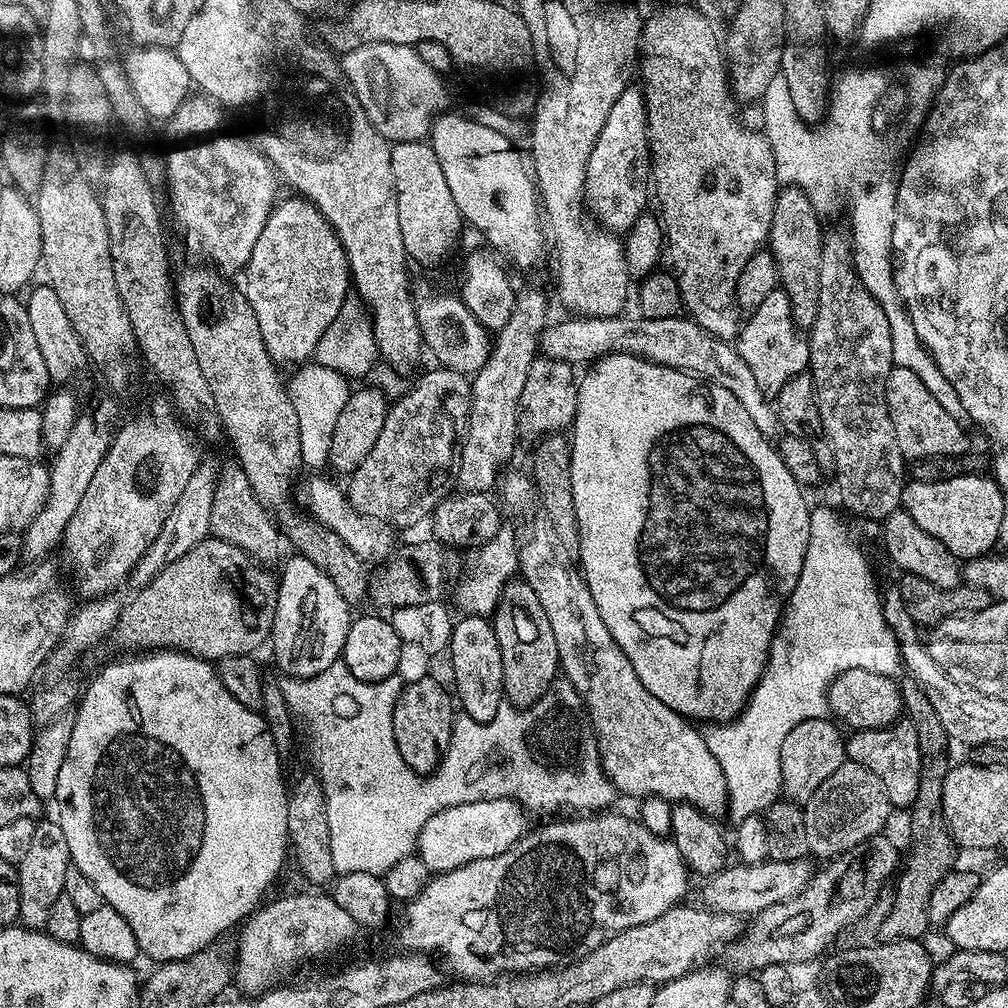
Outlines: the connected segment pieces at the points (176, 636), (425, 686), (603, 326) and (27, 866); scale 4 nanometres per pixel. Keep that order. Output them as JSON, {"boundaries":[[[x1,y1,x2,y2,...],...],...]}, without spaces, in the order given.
{"boundaries":[[[209,538,198,542,198,546,194,546,194,550,186,550,186,554,182,554,182,558,178,558,178,562,170,562,170,566,166,566,166,570,162,570,156,575,148,585,139,589,135,593,136,596,131,601,125,603,123,611,120,612,120,623,118,625,118,636,125,640,128,644,133,644,136,650,179,650,188,653,190,656,199,656,201,660,209,662,219,662,227,656,251,656,257,650,255,648,265,647,266,641,272,634,272,623,274,622,274,614,276,613,276,588,273,585,263,584,256,576,248,573,248,564,250,565,249,556,238,546,234,546,225,540,217,540]],[[424,676,413,684,405,683,396,697,392,719,394,742,398,746,398,754,402,754,404,764,419,776,425,777,435,772,444,759,444,751,450,746,454,719,452,704,454,708,449,689,447,692,432,676]],[[624,314,581,316,564,320,561,324,553,323,544,329,543,355,558,358,573,366,588,366,609,352,628,352,631,356,641,356,651,364,677,368,680,372,687,372,689,376,730,390,730,394,738,398,738,403,744,407,746,414,750,414,754,426,758,426,764,436,776,438,781,435,780,419,776,416,773,401,764,396,762,390,758,390,758,381,750,366,746,366,742,354,738,354,729,341,719,340,714,334,702,330,702,326,698,326,695,320,684,314,636,320,627,320,626,317]],[[54,818,43,820,37,823,26,858,23,858,18,865,20,873,19,923,23,927,37,930,43,929,55,900,64,895,66,870,72,864,70,846,66,846,66,834,62,834,62,826]]]}

